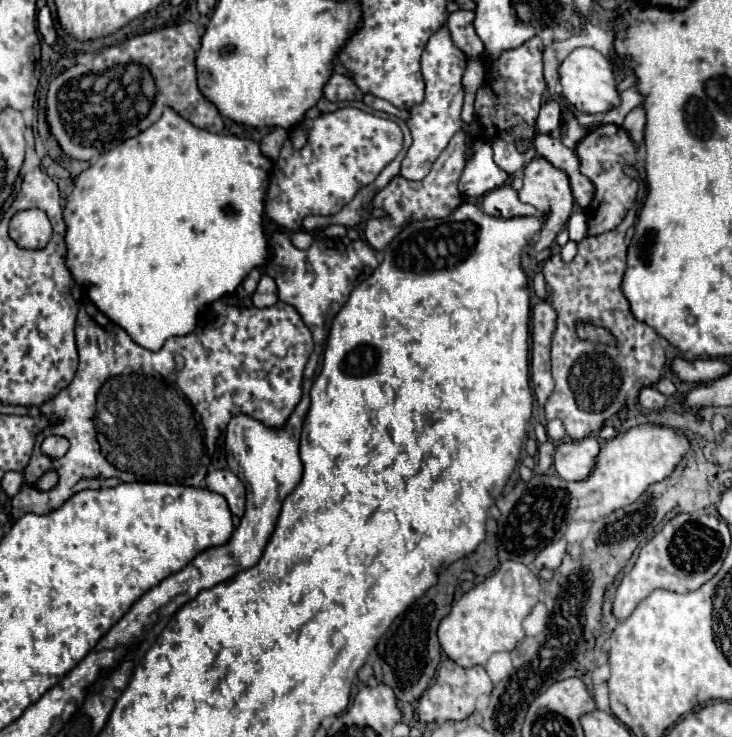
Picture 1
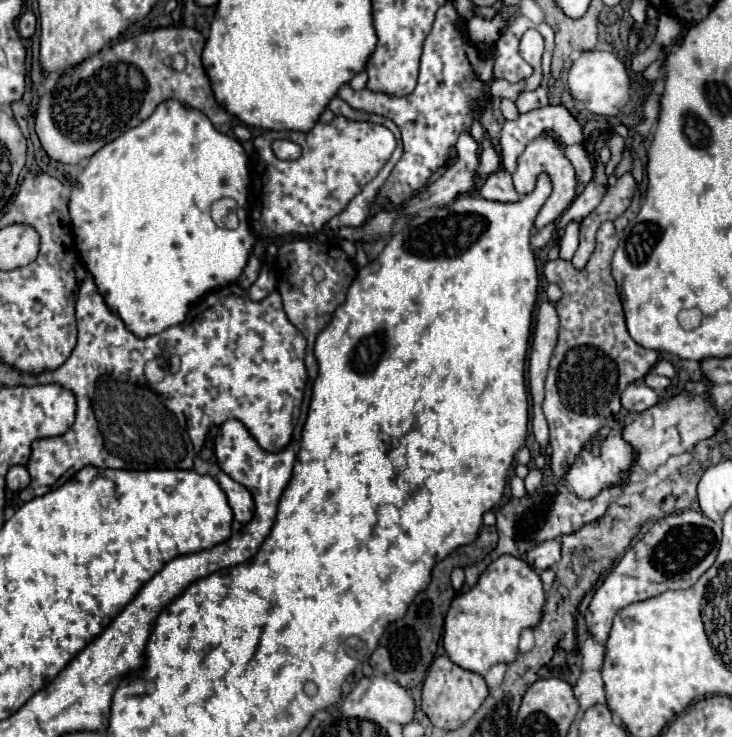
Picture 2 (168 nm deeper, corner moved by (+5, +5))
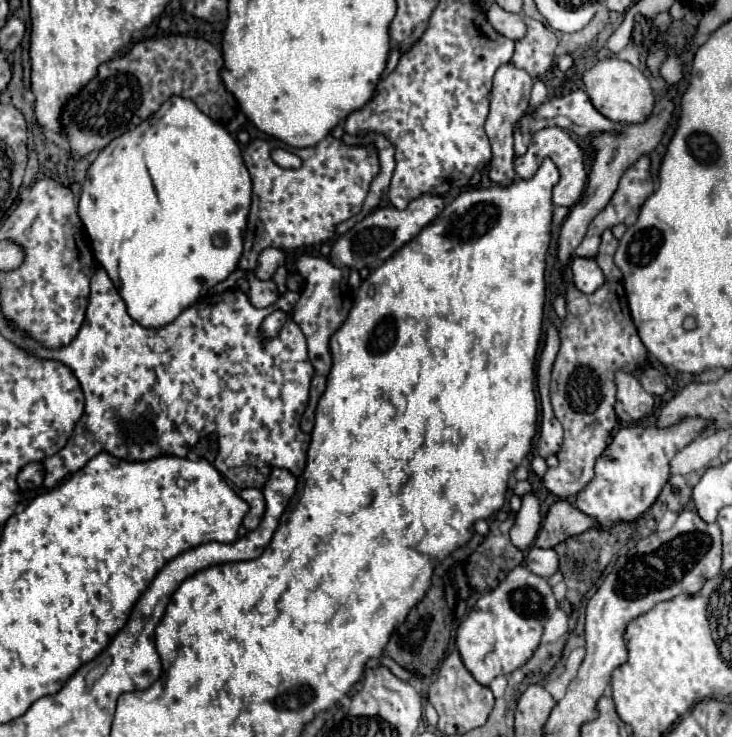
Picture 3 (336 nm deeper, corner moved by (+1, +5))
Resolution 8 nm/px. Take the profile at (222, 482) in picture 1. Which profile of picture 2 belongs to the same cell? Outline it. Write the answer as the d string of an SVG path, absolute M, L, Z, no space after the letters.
M220 471L216 475L216 481L218 481L218 485L224 489L224 493L228 497L228 503L230 503L230 507L234 511L234 519L240 521L240 523L248 523L252 519L252 511L254 511L254 499L252 499L250 491L244 485L236 483L224 471Z

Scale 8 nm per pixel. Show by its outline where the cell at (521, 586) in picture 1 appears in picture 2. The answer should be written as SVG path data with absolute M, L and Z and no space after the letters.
M496 559L472 589L452 601L442 627L444 651L458 667L480 675L486 675L494 663L512 663L518 655L520 631L540 621L542 605L542 581L530 565L522 559Z

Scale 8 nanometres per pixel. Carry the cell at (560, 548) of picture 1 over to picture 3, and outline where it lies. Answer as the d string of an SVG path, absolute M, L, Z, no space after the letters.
M532 547L526 553L526 567L544 579L552 577L558 571L558 555L554 549L540 549Z

